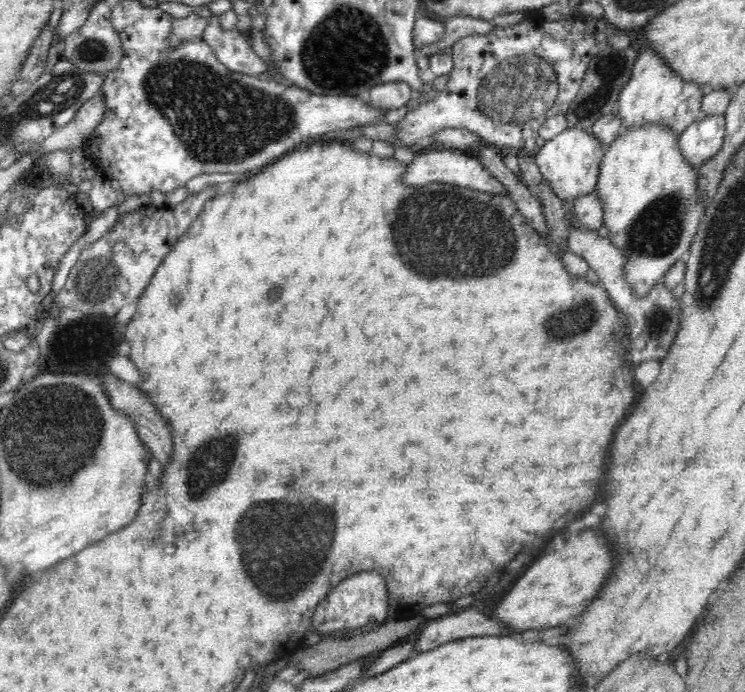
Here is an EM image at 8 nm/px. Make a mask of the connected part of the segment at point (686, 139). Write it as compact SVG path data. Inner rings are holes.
M715 114L694 120L678 134L676 141L686 162L698 168L722 148L725 137L725 115Z

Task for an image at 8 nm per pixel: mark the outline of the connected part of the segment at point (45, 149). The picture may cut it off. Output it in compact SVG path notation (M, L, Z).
M96 95L87 100L72 116L68 124L61 126L53 132L48 139L39 143L36 147L39 155L44 155L58 148L72 151L76 147L81 147L84 139L92 134L92 130L100 124L100 118L104 114L104 101L102 95Z

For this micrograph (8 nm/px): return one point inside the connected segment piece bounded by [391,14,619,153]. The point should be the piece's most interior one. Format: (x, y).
(503, 85)

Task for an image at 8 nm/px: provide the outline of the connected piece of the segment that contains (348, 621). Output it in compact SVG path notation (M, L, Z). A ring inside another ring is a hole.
M374 571L361 572L348 578L335 586L324 600L318 603L315 614L311 619L311 629L320 634L336 632L336 630L346 630L348 633L354 632L361 626L366 626L370 622L377 625L384 624L388 615L388 601L386 601L386 581L382 580L382 575Z

